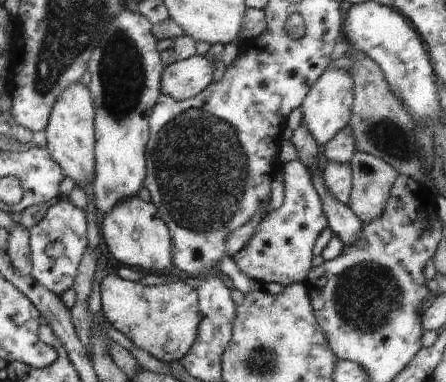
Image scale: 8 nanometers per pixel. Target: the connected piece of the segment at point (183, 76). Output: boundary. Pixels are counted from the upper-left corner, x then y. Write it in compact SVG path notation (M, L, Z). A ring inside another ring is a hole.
M204 55L166 64L163 92L176 101L195 97L212 84L213 64Z

